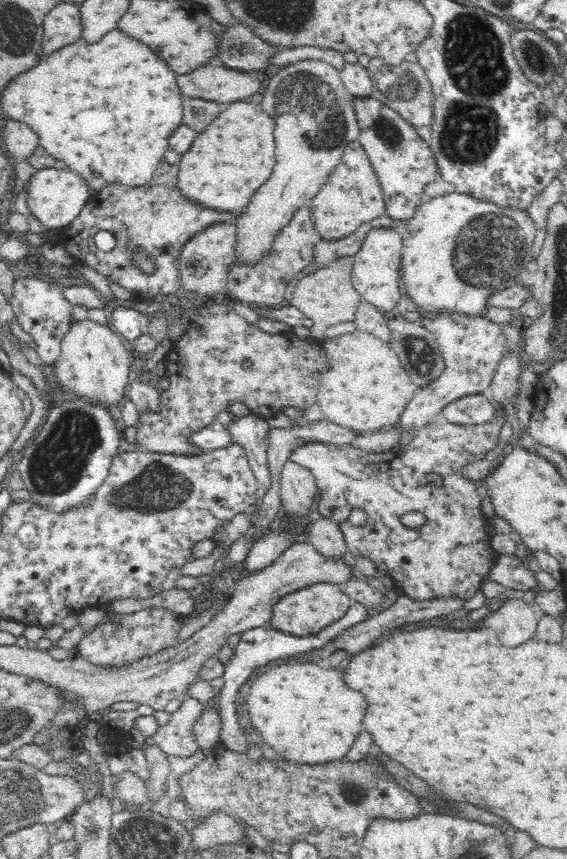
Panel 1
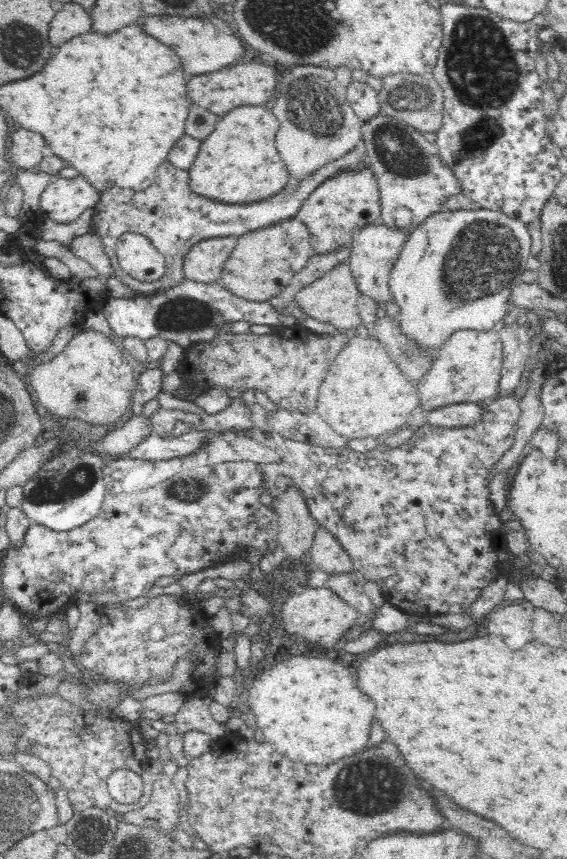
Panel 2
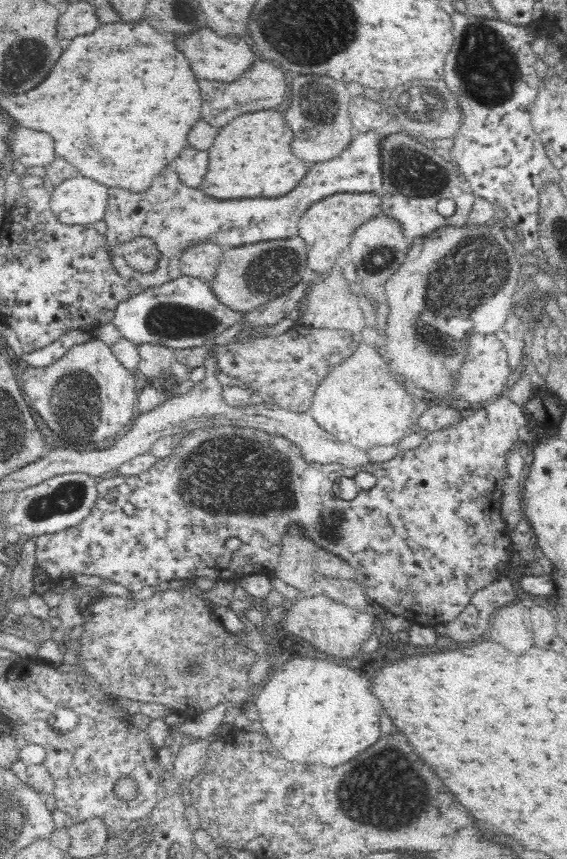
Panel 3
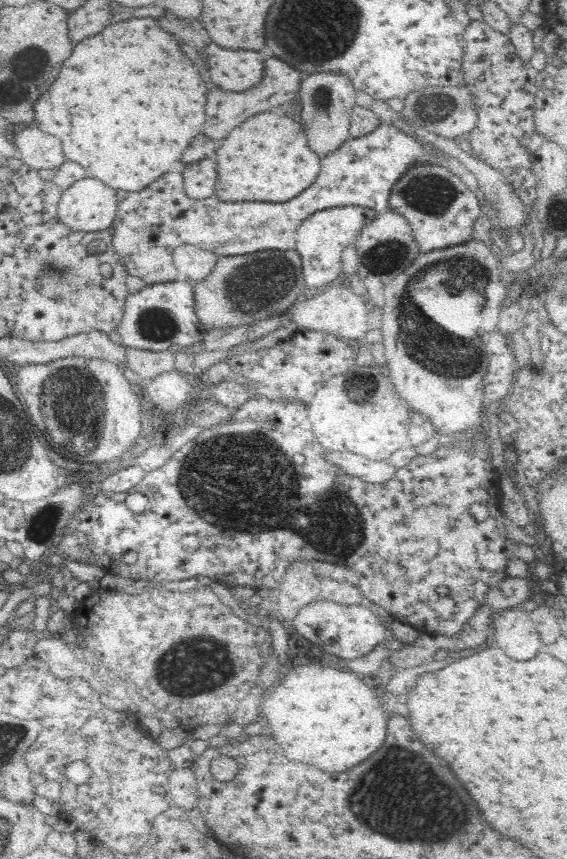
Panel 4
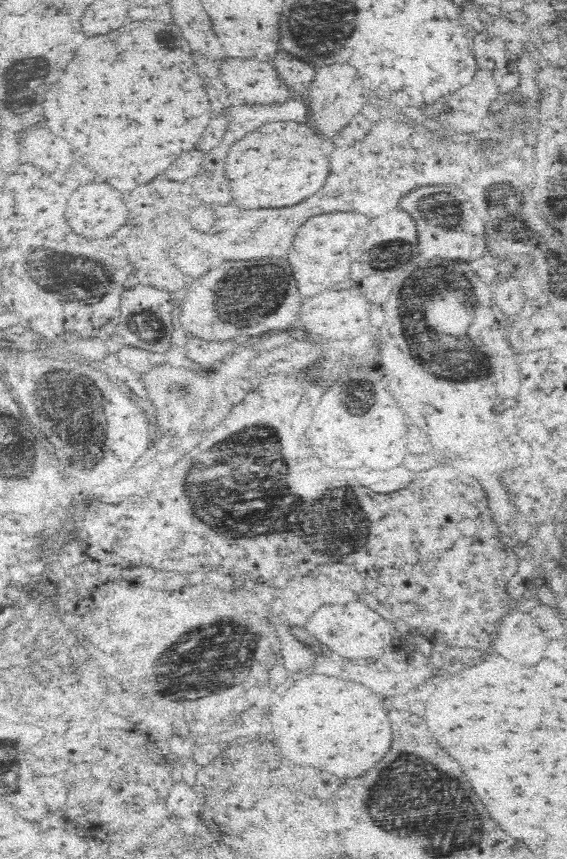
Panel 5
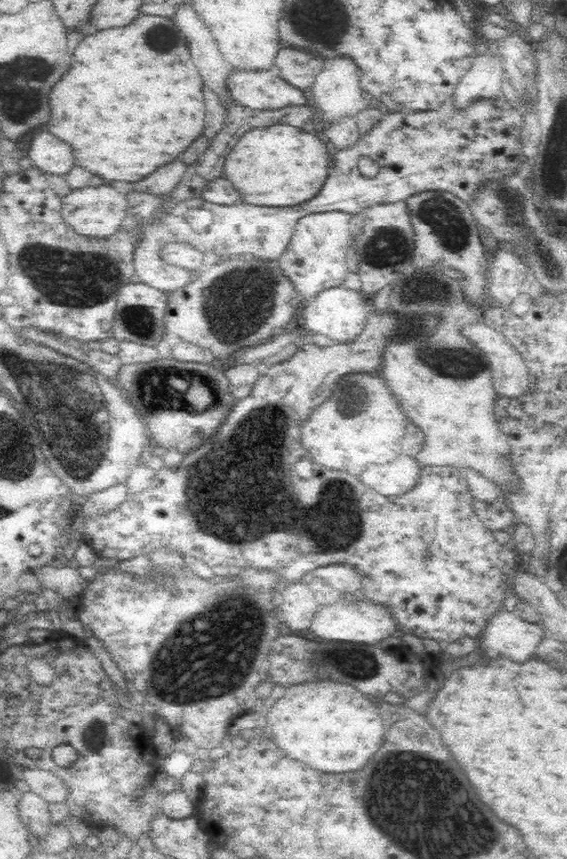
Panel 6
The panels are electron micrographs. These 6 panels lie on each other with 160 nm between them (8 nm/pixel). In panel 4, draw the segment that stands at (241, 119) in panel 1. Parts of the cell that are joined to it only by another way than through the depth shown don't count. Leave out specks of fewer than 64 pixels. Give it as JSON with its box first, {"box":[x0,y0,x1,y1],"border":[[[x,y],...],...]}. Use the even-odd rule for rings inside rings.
{"box":[215,112,320,202],"border":[[[264,112],[252,115],[222,140],[218,154],[215,196],[230,202],[286,202],[296,198],[320,172],[318,154],[308,148],[306,132],[292,118]]]}

